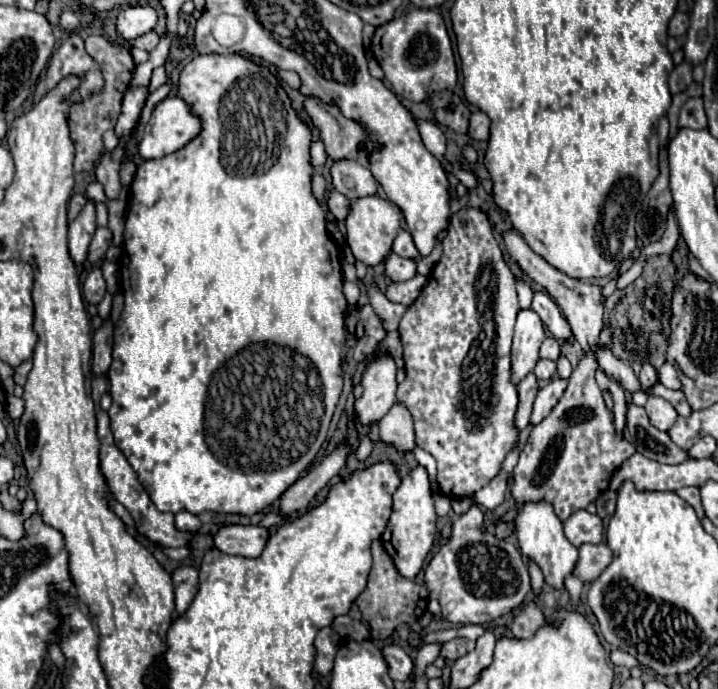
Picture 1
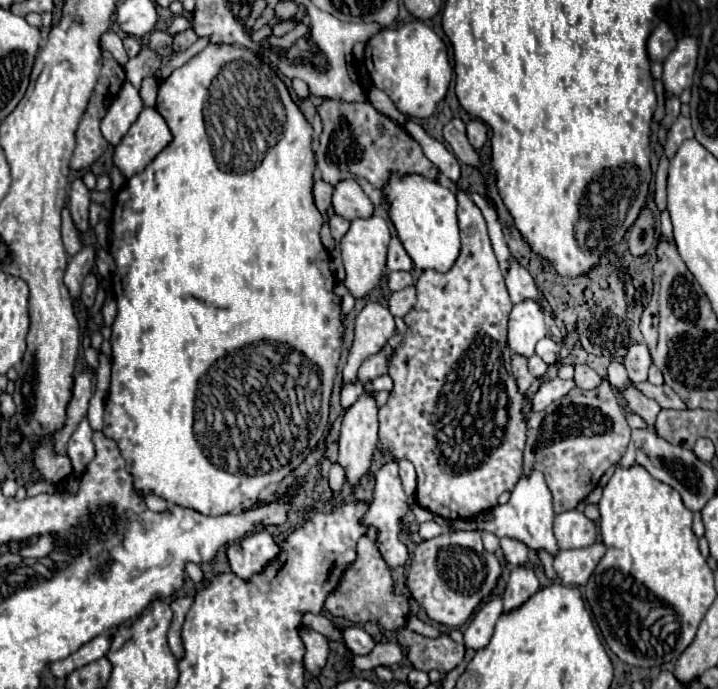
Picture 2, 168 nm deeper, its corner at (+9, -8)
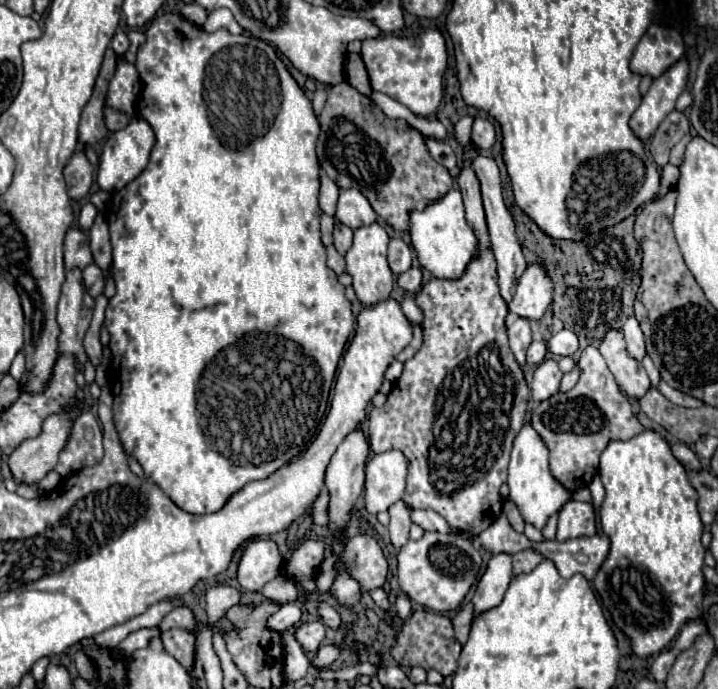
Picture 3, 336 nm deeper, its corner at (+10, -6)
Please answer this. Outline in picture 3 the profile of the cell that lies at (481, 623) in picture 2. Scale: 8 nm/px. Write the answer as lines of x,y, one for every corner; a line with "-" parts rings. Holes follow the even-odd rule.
494,554
488,560
488,566
478,580
476,594
472,598
474,602
474,614
480,614
480,610
490,610
492,606
500,604
500,598
508,590
508,582
512,578
512,556
510,554

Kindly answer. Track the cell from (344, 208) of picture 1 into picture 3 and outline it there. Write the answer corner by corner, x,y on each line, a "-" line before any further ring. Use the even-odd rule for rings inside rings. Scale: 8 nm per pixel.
336,222
336,228
334,228
334,246
338,250
338,254
346,254
352,246
352,230
340,222

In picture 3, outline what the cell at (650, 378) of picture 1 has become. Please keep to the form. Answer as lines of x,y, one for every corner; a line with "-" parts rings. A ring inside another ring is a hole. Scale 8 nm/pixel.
630,316
630,318
624,322
622,332
624,332
626,344
628,344
628,352
632,354
632,358
642,360
644,354
646,354
646,346
644,346
644,336
642,336
642,330
640,330
640,326
638,326
638,320
636,320
634,316

